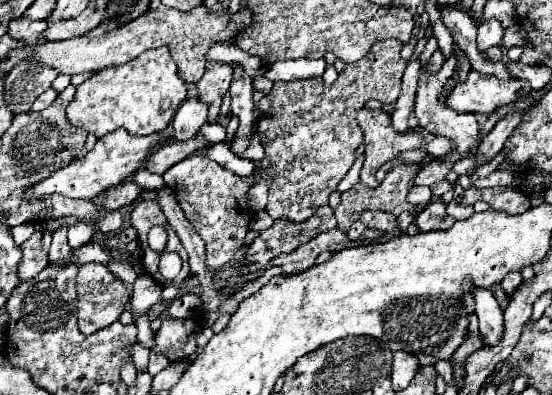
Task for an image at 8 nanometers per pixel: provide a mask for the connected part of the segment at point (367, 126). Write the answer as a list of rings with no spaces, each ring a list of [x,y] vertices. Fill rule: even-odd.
[[[363,108],[357,114],[357,124],[365,136],[365,162],[360,172],[360,180],[365,186],[375,184],[375,172],[381,164],[393,160],[401,152],[417,150],[421,146],[419,132],[411,130],[407,134],[401,134],[393,130],[391,116],[385,110]]]

